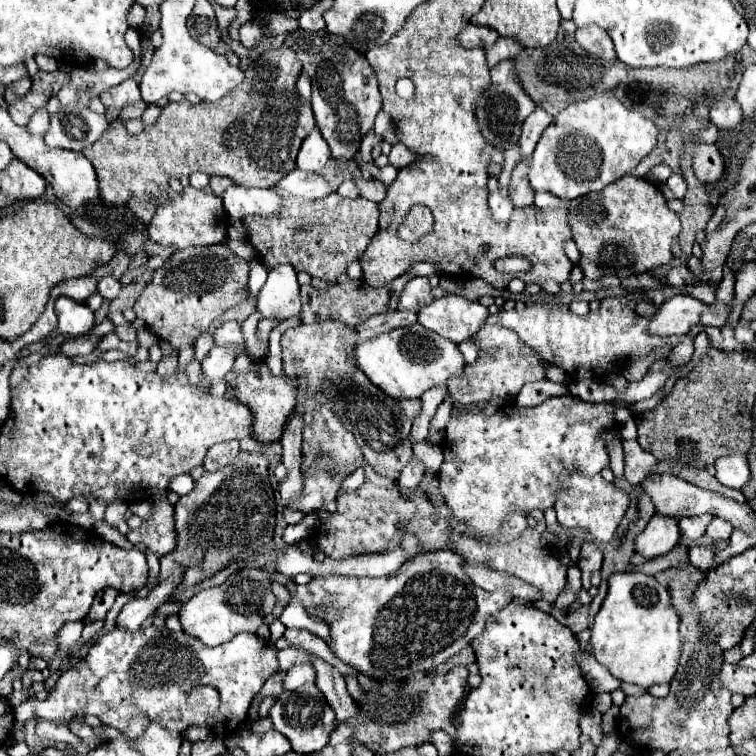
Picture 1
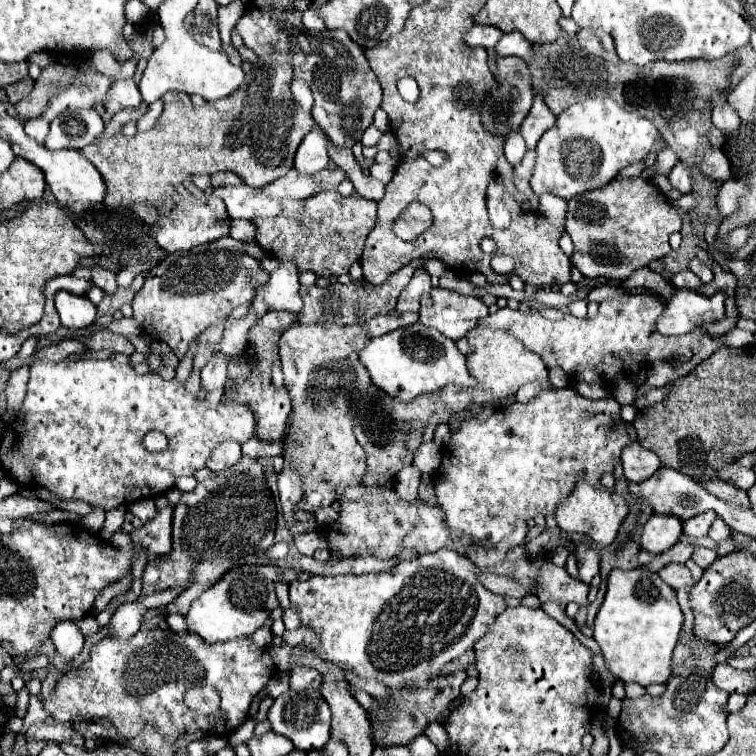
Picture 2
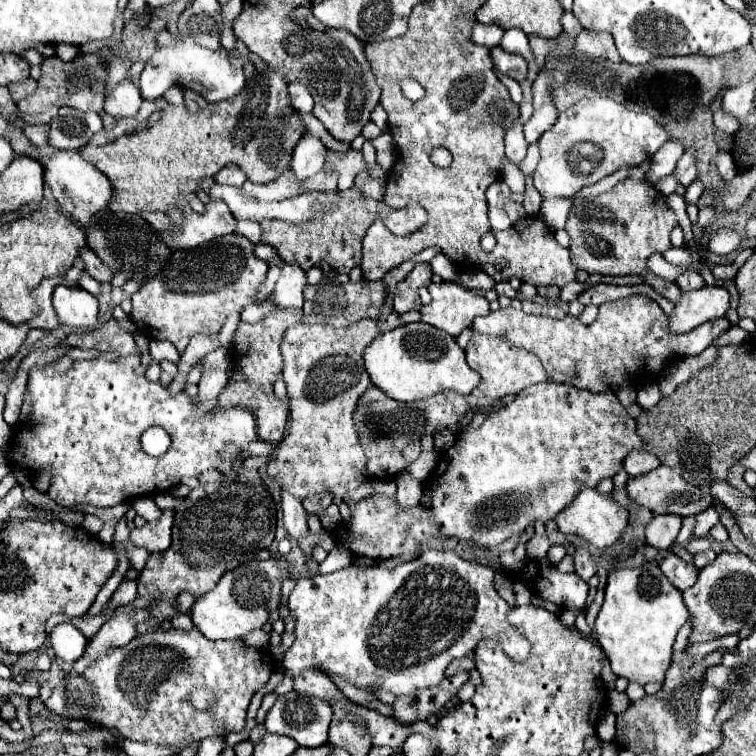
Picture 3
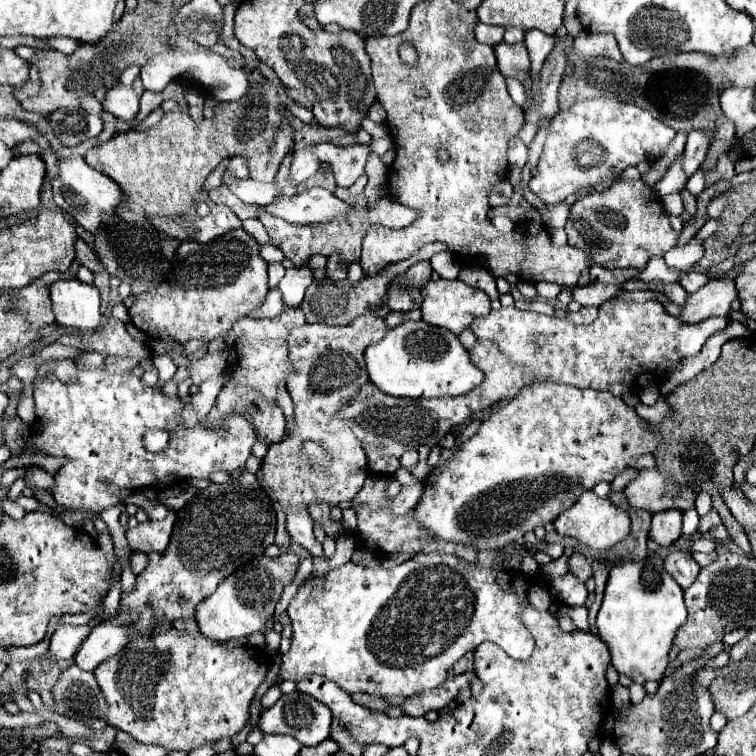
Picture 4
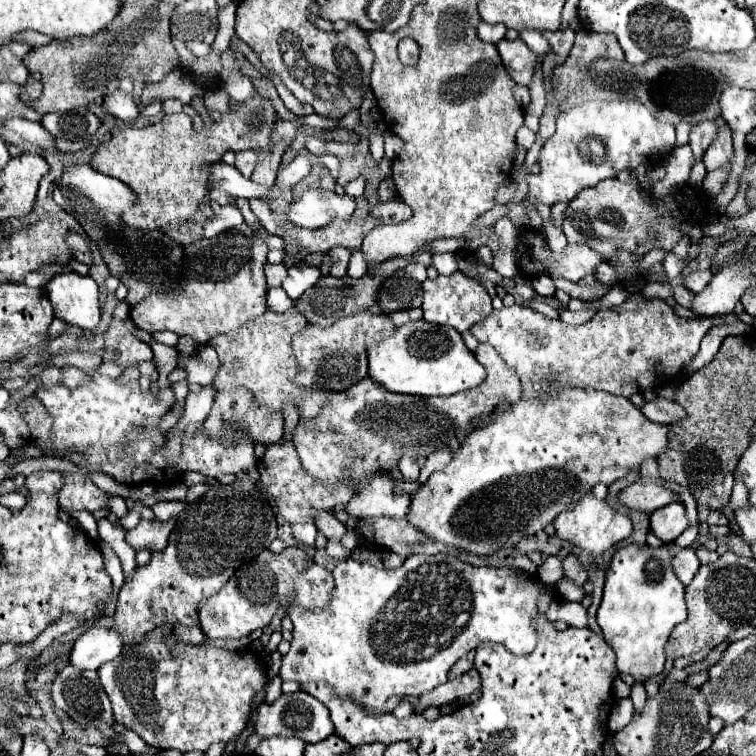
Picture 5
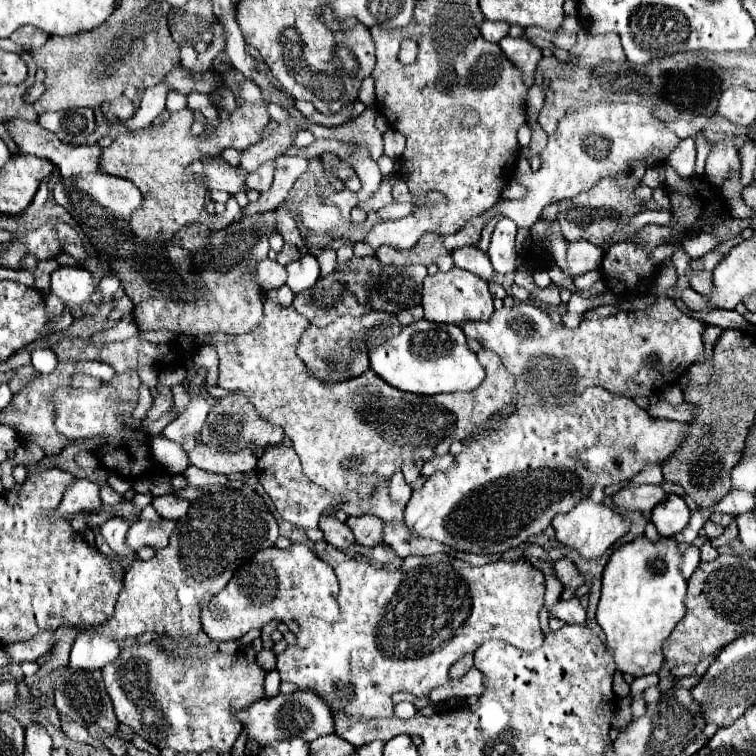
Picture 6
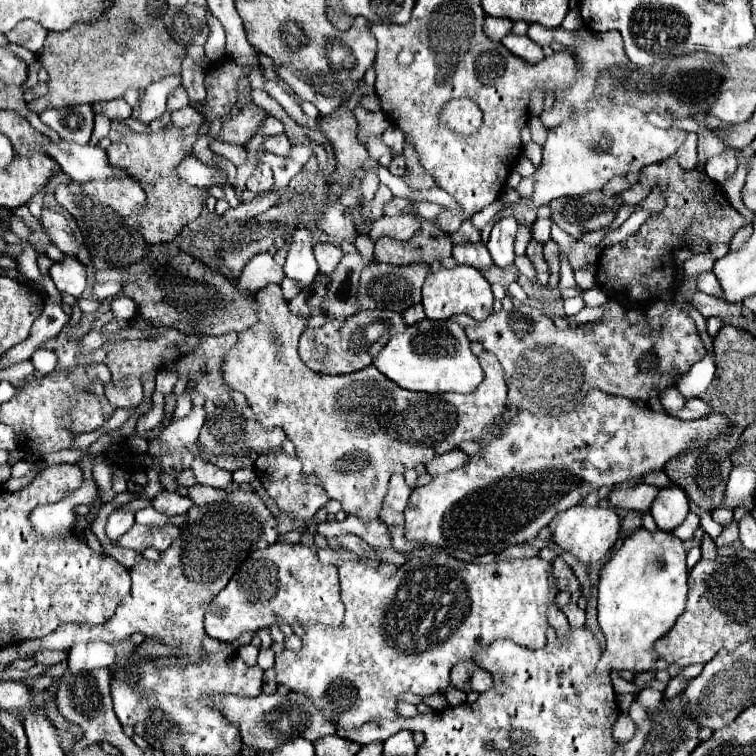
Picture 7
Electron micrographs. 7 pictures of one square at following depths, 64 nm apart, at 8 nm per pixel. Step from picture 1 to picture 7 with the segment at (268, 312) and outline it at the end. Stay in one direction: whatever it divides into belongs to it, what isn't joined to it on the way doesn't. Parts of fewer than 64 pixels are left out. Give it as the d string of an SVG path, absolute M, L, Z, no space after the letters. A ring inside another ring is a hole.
M296 230L284 264L284 272L290 280L298 282L300 288L308 288L314 282L318 274L318 262L312 252L312 236L308 230Z

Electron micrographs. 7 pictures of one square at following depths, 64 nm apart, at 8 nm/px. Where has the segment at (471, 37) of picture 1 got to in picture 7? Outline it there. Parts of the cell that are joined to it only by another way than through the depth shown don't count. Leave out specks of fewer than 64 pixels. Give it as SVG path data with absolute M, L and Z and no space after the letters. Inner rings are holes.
M486 16L486 22L484 22L484 34L486 34L490 40L500 42L506 34L510 34L510 30L512 30L512 20Z

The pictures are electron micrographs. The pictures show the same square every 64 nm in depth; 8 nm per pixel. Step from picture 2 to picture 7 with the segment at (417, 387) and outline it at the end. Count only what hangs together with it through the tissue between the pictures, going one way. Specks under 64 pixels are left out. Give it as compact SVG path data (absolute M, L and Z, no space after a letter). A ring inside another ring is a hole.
M420 320L408 326L402 334L396 334L388 340L388 344L376 354L372 360L388 380L398 384L404 390L414 392L474 392L484 378L484 372L478 364L478 358L470 350L470 342L464 330L452 322L434 322L434 320Z

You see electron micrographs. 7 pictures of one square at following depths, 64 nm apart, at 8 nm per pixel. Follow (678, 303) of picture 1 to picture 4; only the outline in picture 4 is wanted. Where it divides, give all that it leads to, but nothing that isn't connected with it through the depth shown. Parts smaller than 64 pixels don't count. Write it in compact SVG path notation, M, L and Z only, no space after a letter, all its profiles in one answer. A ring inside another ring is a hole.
M720 278L710 280L698 292L688 294L686 304L680 308L680 322L682 324L698 324L712 316L728 316L730 304L736 298L734 280Z

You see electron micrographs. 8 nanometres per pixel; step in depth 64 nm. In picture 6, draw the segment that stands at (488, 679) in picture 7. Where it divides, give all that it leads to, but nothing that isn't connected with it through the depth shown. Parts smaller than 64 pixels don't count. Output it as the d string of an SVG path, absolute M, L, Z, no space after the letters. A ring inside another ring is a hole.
M472 668L466 676L462 676L460 680L450 680L448 684L440 686L440 688L434 688L430 694L428 694L428 700L432 704L438 704L438 702L446 702L450 698L468 698L468 696L480 696L484 692L484 678L482 678L482 672Z

